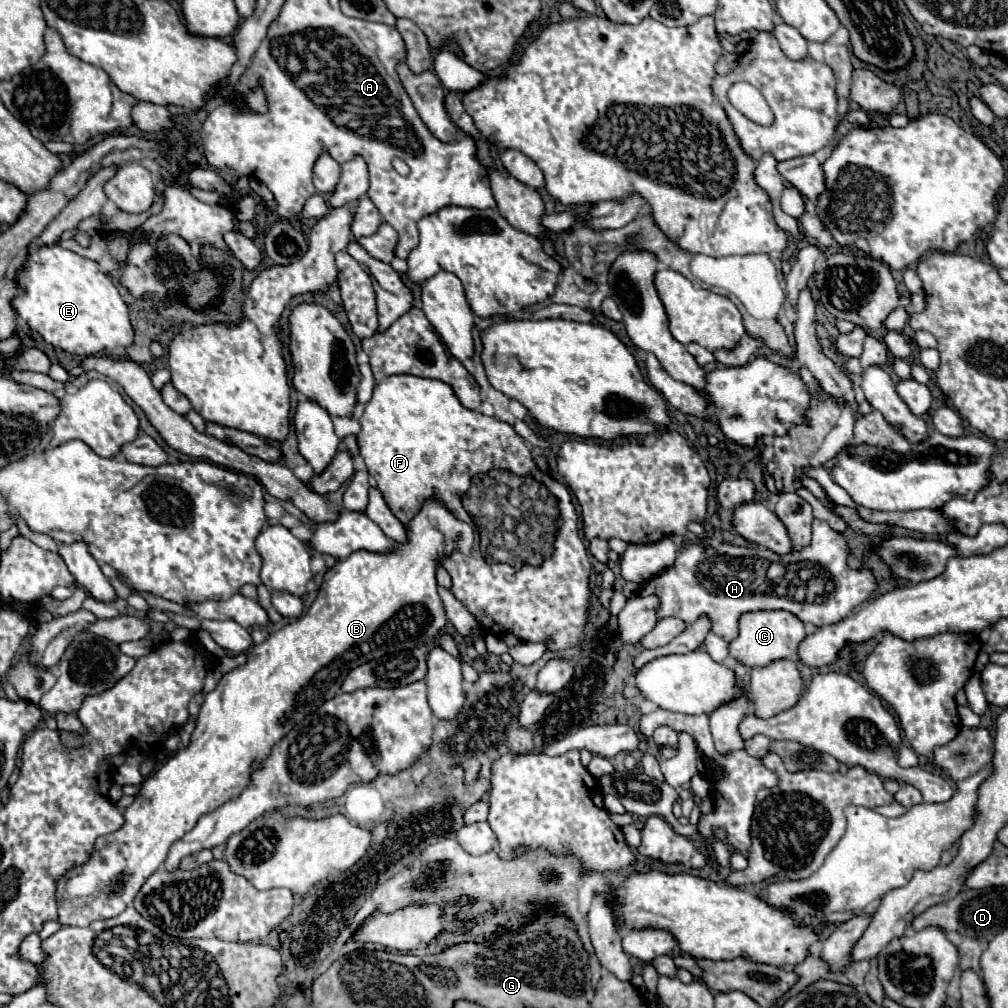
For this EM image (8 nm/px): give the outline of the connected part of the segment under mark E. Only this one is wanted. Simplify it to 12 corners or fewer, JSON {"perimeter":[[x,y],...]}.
{"perimeter":[[42,246],[14,308],[48,344],[96,356],[134,344],[98,262]]}

